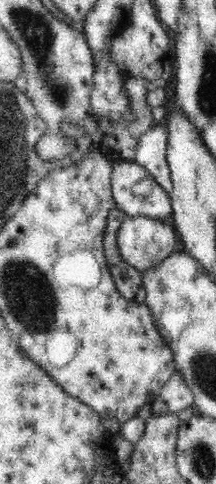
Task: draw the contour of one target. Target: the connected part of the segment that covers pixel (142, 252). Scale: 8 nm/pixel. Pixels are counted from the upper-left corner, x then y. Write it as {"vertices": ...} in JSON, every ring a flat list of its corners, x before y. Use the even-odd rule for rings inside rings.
{"vertices":[[126,216,119,226,117,245,121,257,129,265,143,272,163,262,171,253,175,253,177,235,171,220],[151,242,157,242,159,246,155,258,149,258,147,254,147,246]]}

